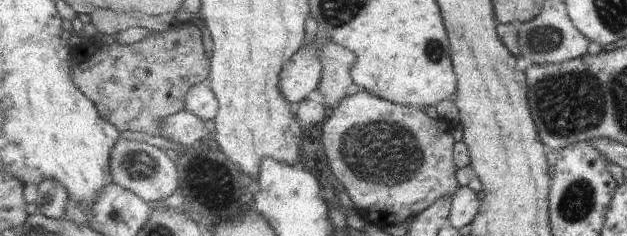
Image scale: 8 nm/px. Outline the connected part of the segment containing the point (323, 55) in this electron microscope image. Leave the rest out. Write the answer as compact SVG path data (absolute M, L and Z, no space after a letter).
M332 40L320 46L318 55L323 65L322 83L318 91L323 95L326 106L337 107L348 97L347 89L354 84L352 70L357 64L357 57L353 51Z

